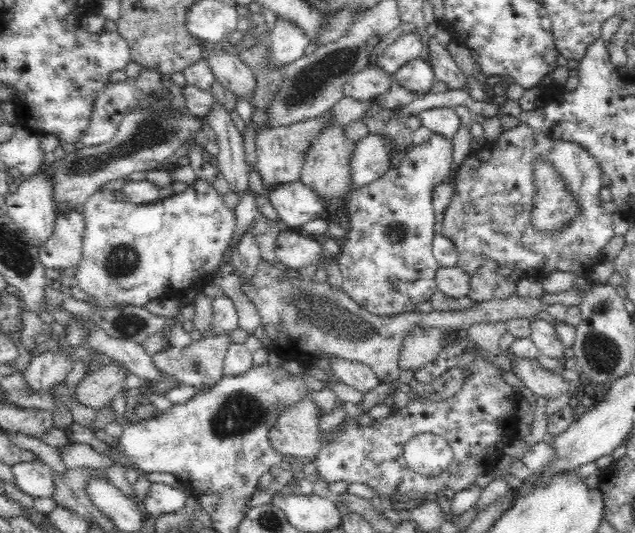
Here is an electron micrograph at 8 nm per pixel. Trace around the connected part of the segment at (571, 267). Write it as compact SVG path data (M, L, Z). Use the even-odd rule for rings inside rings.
M520 123L516 128L507 130L495 141L486 143L477 150L471 150L467 158L458 166L456 174L456 192L453 201L443 212L442 232L457 245L458 259L456 265L467 274L477 270L485 259L499 261L503 266L516 270L517 278L543 278L551 272L581 272L589 274L601 261L606 260L607 254L603 247L614 236L612 214L605 211L600 191L604 188L601 165L593 155L581 145L565 140L553 139L541 132L536 132L531 126ZM535 162L547 162L555 169L556 181L561 182L578 204L578 213L568 222L568 225L547 233L535 229L533 225L534 199L538 194L536 186Z

